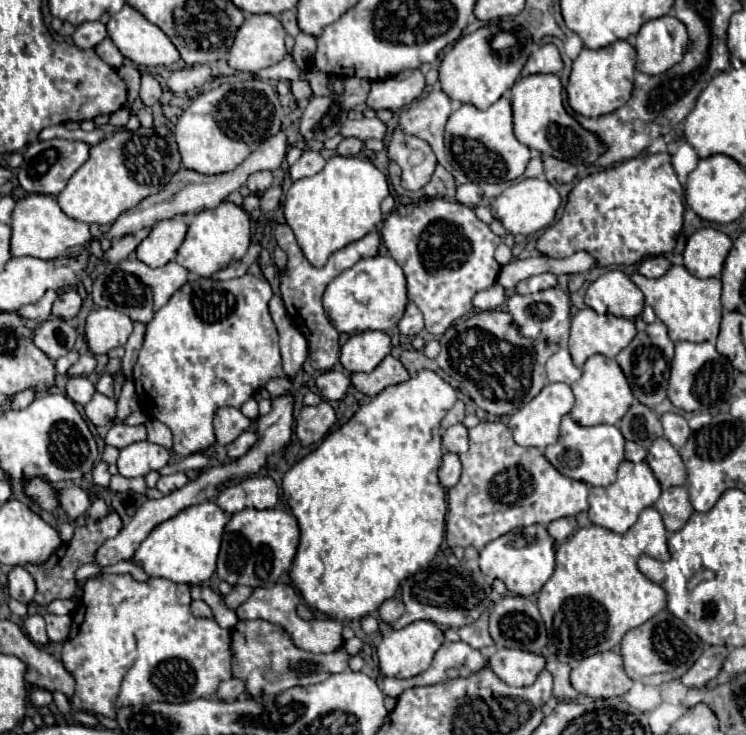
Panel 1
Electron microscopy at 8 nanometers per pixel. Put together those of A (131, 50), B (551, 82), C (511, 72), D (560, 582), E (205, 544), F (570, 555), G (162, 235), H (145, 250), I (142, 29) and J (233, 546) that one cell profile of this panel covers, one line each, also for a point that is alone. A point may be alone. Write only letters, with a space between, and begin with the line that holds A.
A I
B
C
D F
E
G H
J

